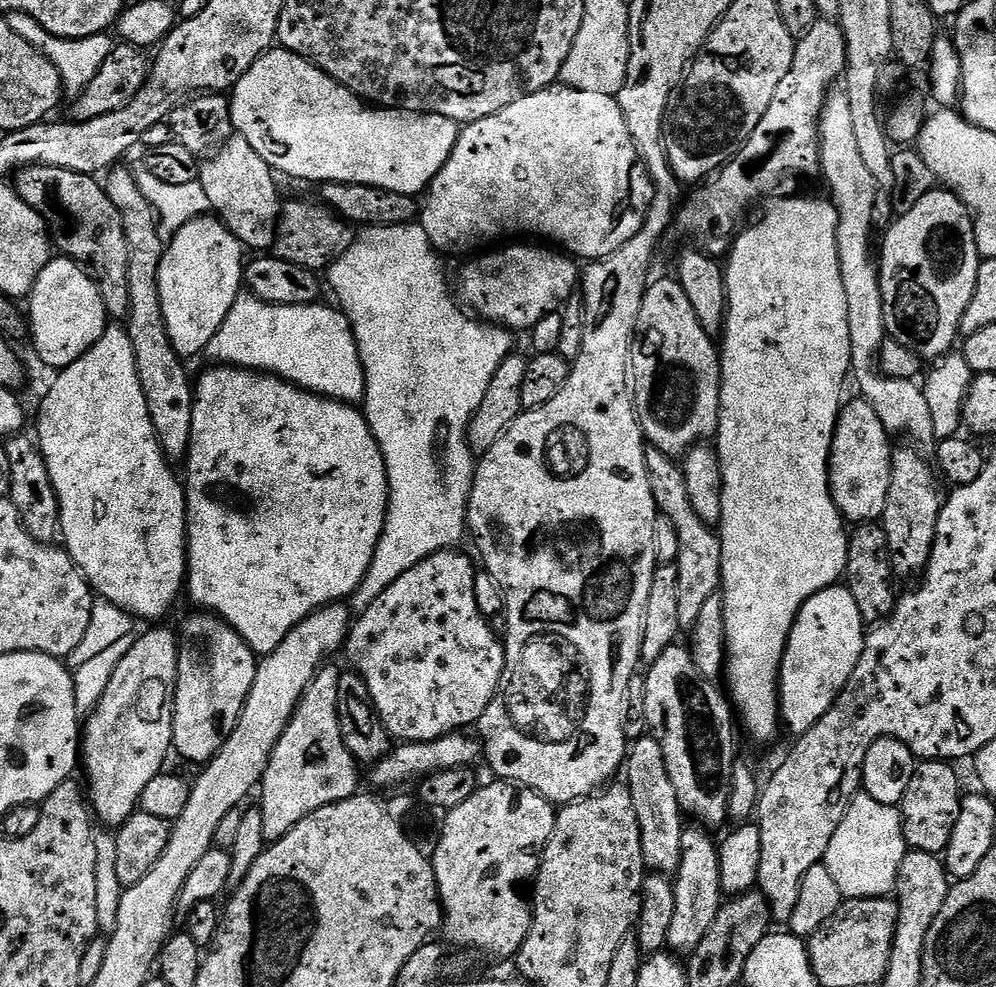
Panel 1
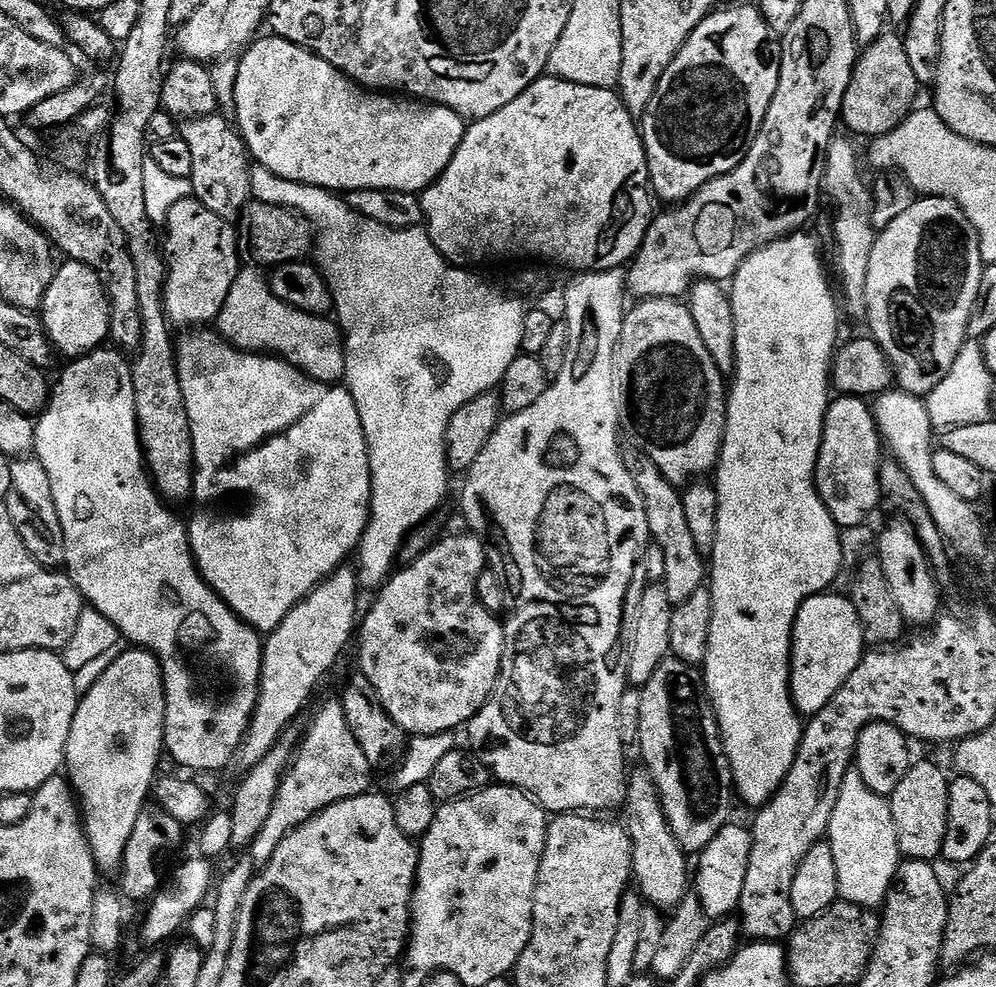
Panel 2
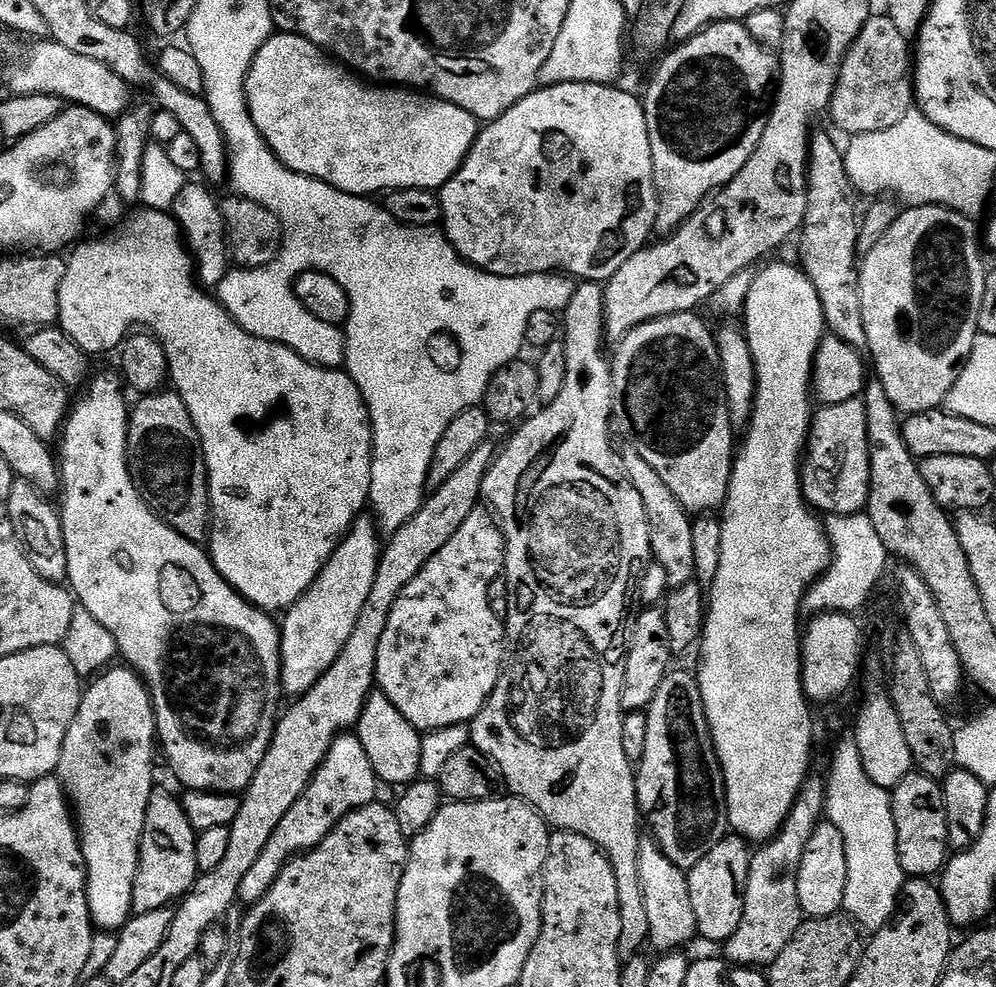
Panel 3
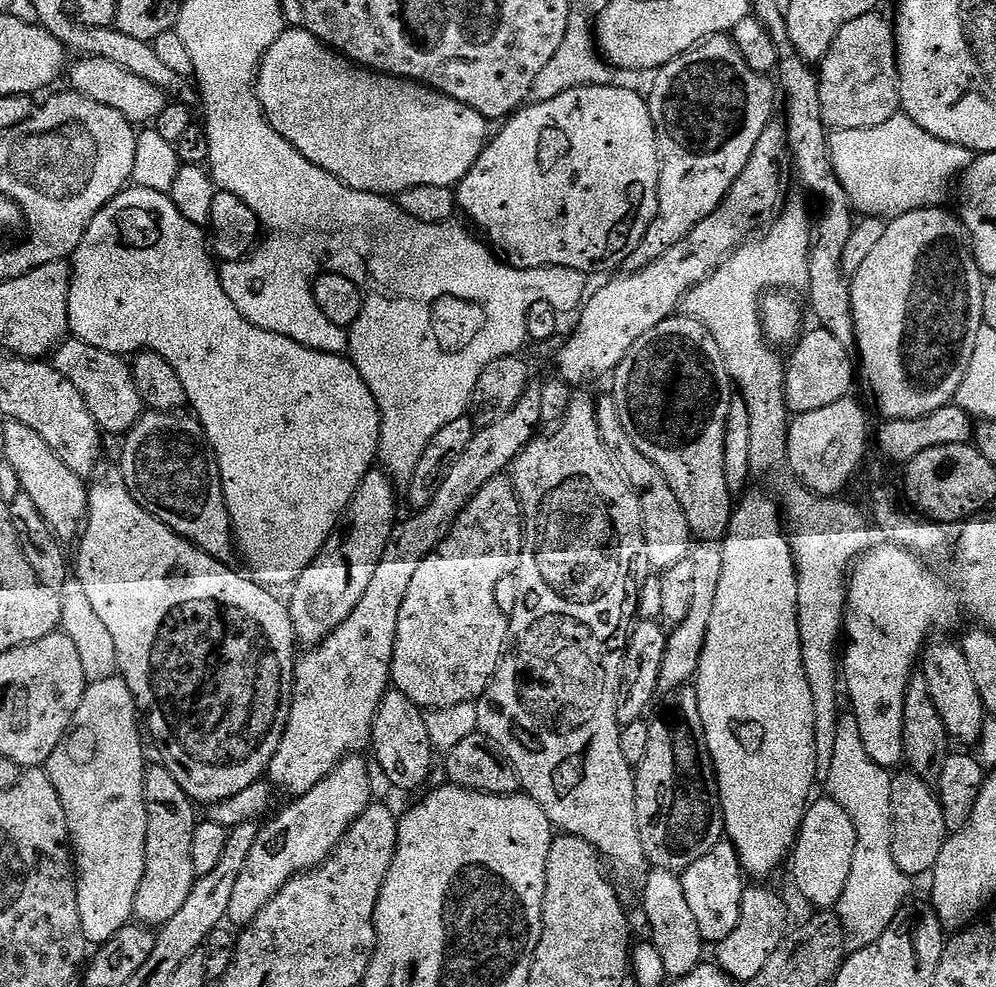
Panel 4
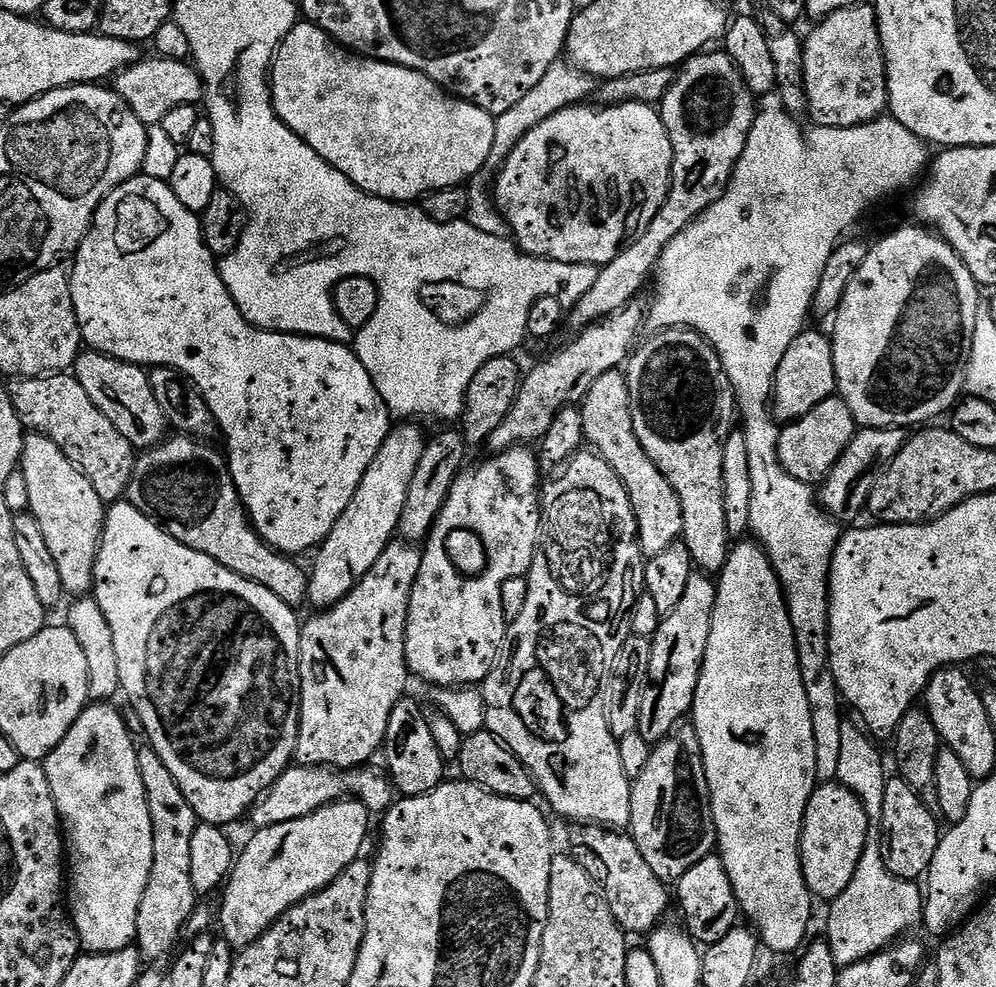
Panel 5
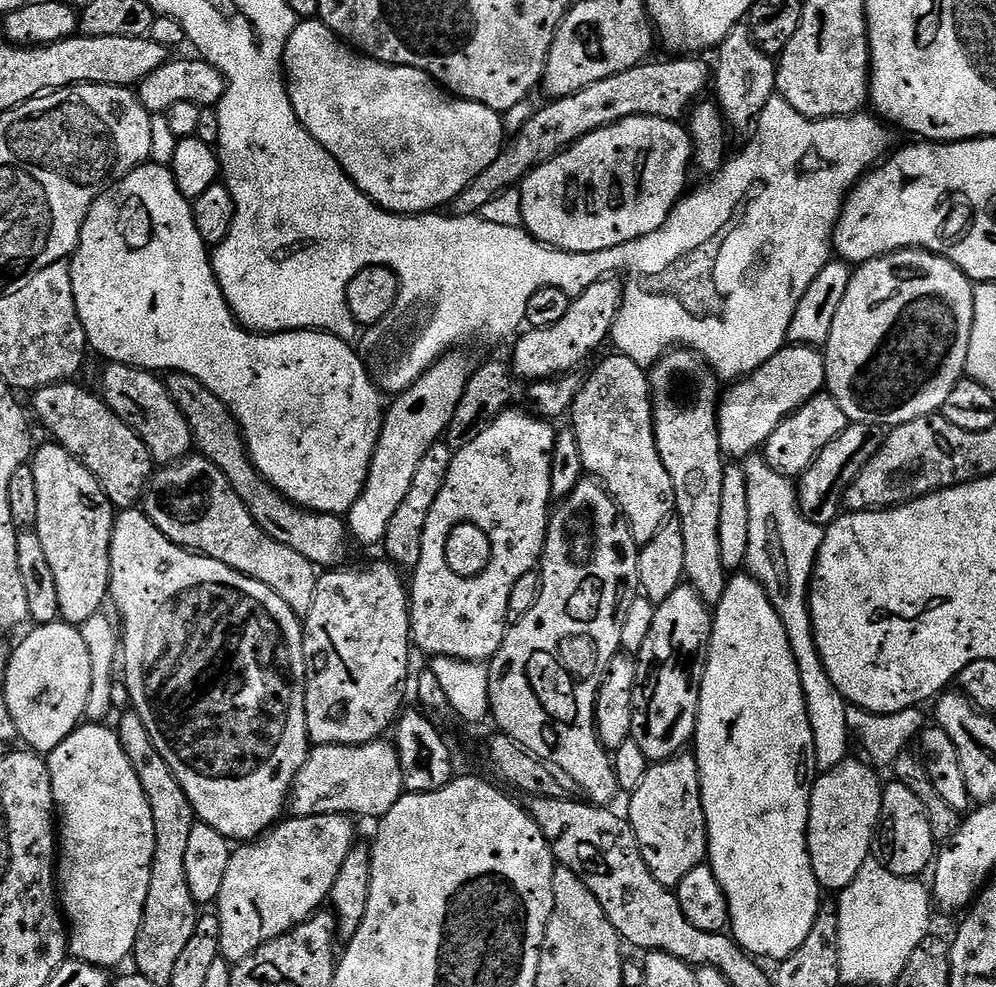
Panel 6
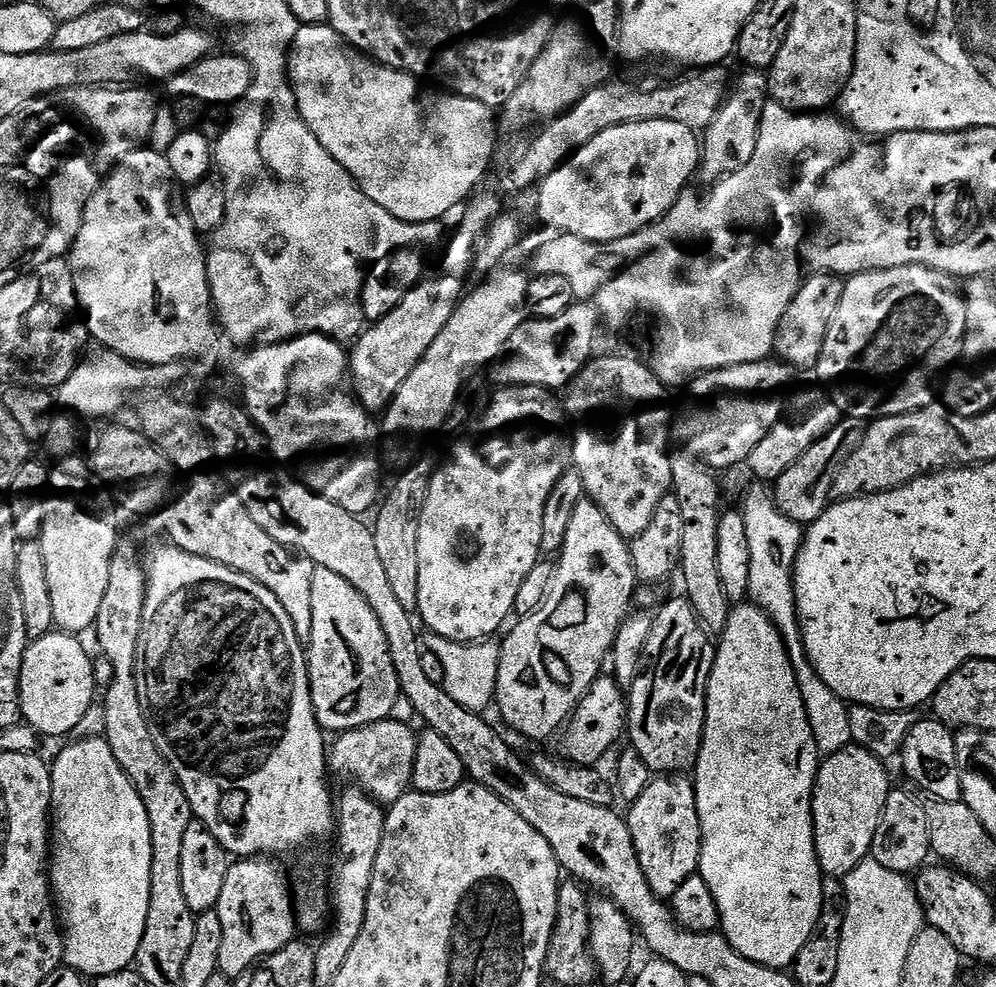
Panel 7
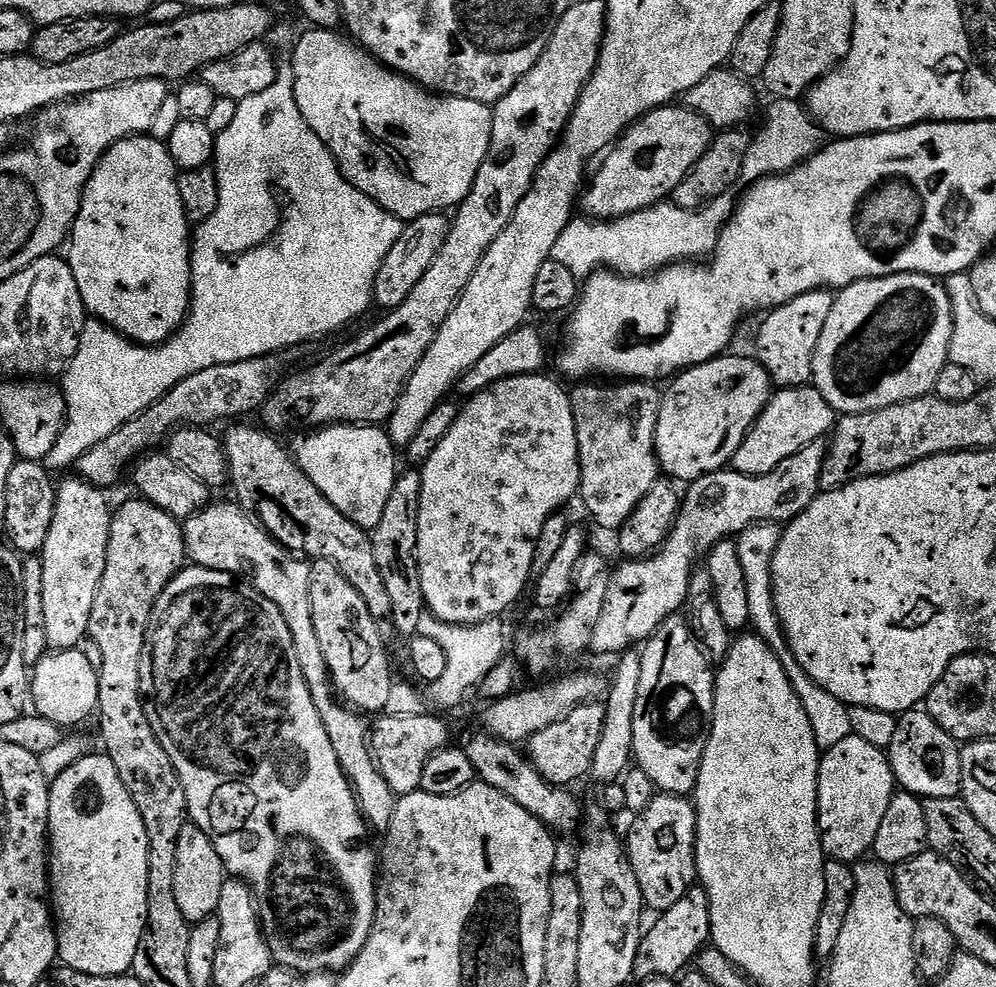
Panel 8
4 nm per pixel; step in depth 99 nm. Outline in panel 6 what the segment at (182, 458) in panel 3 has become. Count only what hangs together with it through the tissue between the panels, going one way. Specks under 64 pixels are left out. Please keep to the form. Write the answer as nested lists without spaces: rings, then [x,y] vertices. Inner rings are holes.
[[[196,454],[181,463],[161,467],[142,497],[142,511],[172,544],[198,556],[208,556],[243,576],[262,582],[296,616],[303,618],[310,614],[318,575],[316,565],[302,558],[298,550],[290,550],[290,546],[282,546],[282,542],[266,535],[258,522],[254,522],[242,498],[238,498],[234,486],[230,486],[226,474],[205,456]]]

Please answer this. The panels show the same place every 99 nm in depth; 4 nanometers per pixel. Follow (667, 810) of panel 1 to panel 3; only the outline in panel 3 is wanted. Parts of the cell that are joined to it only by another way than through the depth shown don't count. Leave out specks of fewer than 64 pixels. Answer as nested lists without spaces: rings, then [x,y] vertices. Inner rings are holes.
[[[652,838],[645,839],[638,854],[638,874],[642,878],[642,894],[646,902],[646,918],[650,922],[648,940],[656,950],[676,950],[697,935],[694,906],[690,906],[690,890],[685,869],[666,856]]]

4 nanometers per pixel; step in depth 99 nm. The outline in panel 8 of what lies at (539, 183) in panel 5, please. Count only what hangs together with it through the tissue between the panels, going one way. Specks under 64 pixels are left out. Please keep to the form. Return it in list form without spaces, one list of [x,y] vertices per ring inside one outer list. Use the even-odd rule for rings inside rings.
[[[665,106],[662,108],[655,108],[653,112],[649,112],[648,115],[640,117],[619,140],[616,141],[614,147],[603,157],[604,165],[596,172],[596,177],[591,177],[590,183],[587,185],[586,191],[582,196],[582,208],[585,208],[589,217],[595,218],[600,222],[607,222],[609,220],[619,220],[622,216],[629,216],[635,212],[642,212],[647,208],[654,208],[657,204],[667,201],[670,194],[688,177],[689,172],[695,168],[696,163],[702,158],[702,154],[706,154],[706,150],[712,145],[714,139],[714,129],[708,121],[703,120],[696,112],[691,112],[686,106]]]

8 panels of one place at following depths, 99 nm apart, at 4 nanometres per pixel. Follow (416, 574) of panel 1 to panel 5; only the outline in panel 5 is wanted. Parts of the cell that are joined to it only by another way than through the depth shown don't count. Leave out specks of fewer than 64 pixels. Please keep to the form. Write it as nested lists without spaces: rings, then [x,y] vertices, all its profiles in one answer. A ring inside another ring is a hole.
[[[517,446],[487,458],[473,468],[465,467],[456,477],[436,525],[426,537],[422,566],[410,598],[404,643],[408,671],[415,679],[417,676],[428,684],[440,684],[436,686],[444,690],[483,685],[496,667],[509,625],[503,618],[503,583],[519,576],[527,577],[540,542],[542,469],[537,453],[531,447]]]

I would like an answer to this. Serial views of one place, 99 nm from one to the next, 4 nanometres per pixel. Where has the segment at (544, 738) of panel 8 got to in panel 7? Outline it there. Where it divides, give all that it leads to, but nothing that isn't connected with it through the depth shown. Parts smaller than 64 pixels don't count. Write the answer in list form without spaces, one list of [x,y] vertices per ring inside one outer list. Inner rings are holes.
[[[602,674],[590,686],[590,690],[580,699],[580,705],[572,713],[563,729],[563,759],[574,764],[599,765],[600,759],[625,735],[628,726],[628,702],[625,689],[620,687],[615,676]]]

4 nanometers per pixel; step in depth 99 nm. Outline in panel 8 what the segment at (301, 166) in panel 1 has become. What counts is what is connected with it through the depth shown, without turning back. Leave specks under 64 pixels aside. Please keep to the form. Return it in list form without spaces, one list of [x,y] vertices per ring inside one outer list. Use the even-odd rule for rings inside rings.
[[[308,30],[308,33],[296,44],[296,53],[290,57],[290,63],[294,70],[294,98],[298,102],[298,110],[302,110],[302,118],[322,138],[322,142],[330,150],[330,154],[340,167],[340,173],[345,176],[353,186],[362,194],[366,194],[375,204],[382,206],[390,214],[394,214],[401,222],[417,220],[431,212],[444,212],[455,209],[470,194],[474,186],[474,178],[490,150],[490,134],[492,133],[492,108],[482,102],[474,102],[457,96],[446,96],[437,94],[429,89],[420,87],[414,80],[393,72],[391,68],[381,64],[371,52],[364,51],[359,44],[351,39],[340,37],[339,31],[321,32],[319,30]]]

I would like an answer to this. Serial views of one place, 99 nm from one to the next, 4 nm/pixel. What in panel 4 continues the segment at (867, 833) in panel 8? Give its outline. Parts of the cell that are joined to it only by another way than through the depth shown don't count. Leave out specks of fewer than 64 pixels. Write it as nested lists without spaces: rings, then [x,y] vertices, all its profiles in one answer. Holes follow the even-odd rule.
[[[830,798],[824,800],[813,799],[809,803],[807,812],[804,813],[804,821],[800,823],[800,834],[796,838],[795,845],[790,853],[790,865],[792,864],[792,880],[796,888],[816,908],[835,909],[836,903],[842,898],[842,890],[846,890],[846,882],[850,882],[850,866],[854,862],[854,846],[856,835],[854,824],[850,814],[838,802]]]

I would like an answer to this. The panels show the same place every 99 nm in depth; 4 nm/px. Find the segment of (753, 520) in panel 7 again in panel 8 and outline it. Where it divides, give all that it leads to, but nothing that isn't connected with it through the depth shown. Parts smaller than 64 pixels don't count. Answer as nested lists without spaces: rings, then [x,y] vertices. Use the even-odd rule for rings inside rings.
[[[775,523],[758,524],[755,528],[747,528],[735,537],[738,546],[738,559],[742,562],[742,571],[746,574],[746,591],[750,601],[750,628],[755,635],[761,636],[774,650],[778,662],[782,662],[782,670],[786,670],[786,678],[790,678],[790,686],[798,694],[802,702],[802,710],[806,710],[806,718],[810,718],[810,727],[814,729],[814,738],[821,750],[838,746],[842,738],[852,735],[850,726],[849,705],[844,704],[834,694],[830,694],[802,666],[798,666],[798,658],[794,658],[794,650],[790,650],[790,642],[784,633],[782,622],[778,618],[778,610],[774,606],[774,590],[772,589],[772,563],[778,550],[781,529]]]

